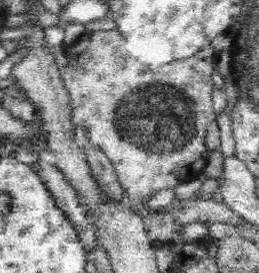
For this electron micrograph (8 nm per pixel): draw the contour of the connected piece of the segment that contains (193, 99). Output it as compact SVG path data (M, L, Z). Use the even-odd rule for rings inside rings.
M113 28L113 30L97 30L97 32L91 32L91 33L83 33L82 36L73 44L66 47L67 51L67 57L68 57L68 65L63 67L60 70L60 75L62 76L62 79L64 80L65 88L68 90L68 94L70 95L71 99L71 106L72 106L72 113L71 113L71 120L72 123L77 126L84 126L88 132L88 137L91 143L94 145L97 145L101 151L109 157L109 161L113 163L113 169L115 169L115 175L117 175L118 182L120 183L120 186L123 188L123 194L125 196L125 202L128 204L131 204L136 208L137 210L141 211L143 210L142 204L144 204L144 210L145 210L145 202L153 196L153 194L157 194L159 190L165 190L166 188L175 188L179 186L179 184L183 184L185 182L194 181L196 180L200 175L204 173L204 168L207 164L207 158L210 155L210 150L207 148L205 137L207 136L207 129L209 128L209 125L211 122L213 122L215 118L215 112L213 111L213 101L211 101L211 90L213 90L213 80L211 79L211 72L213 72L213 64L216 63L217 55L215 55L215 52L213 51L213 48L211 45L206 46L201 50L201 52L198 52L197 54L194 54L193 56L190 56L189 58L186 58L185 60L177 60L175 59L173 62L170 62L169 64L164 64L162 67L155 67L152 68L150 66L147 66L146 64L143 64L140 60L137 60L133 58L131 55L128 54L127 51L127 45L125 43L125 40L123 39L123 36L116 30L116 28Z

